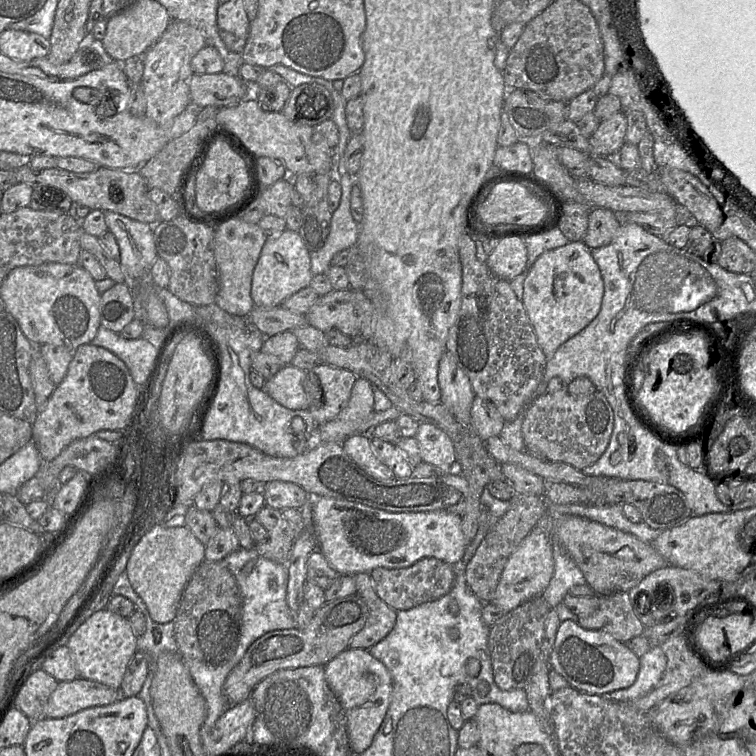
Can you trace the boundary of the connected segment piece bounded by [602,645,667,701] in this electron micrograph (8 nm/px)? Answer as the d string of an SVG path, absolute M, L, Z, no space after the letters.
M653 645L640 657L639 672L631 686L602 695L616 701L630 701L642 697L659 684L666 665L667 659L660 645Z

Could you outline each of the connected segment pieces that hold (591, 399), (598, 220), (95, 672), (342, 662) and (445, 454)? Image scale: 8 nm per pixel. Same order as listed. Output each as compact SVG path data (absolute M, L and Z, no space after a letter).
M599 390L583 396L573 396L567 391L546 392L536 396L522 416L522 434L529 453L539 459L566 463L579 471L598 461L609 444L614 428L613 410Z
M593 208L589 213L588 229L583 242L590 249L609 245L621 227L616 214L606 208Z
M103 609L92 614L80 625L66 646L74 658L78 677L119 689L129 662L137 651L136 643L137 637L128 618Z
M348 647L327 663L325 677L342 709L350 747L355 755L361 754L371 745L385 719L393 691L391 674L368 650Z
M420 423L416 436L423 462L456 471L456 452L451 438L430 423Z

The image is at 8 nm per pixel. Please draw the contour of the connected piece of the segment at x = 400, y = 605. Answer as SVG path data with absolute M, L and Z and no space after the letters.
M427 557L406 568L375 568L370 572L370 577L379 597L395 611L402 611L448 594L455 584L455 567L439 559Z

